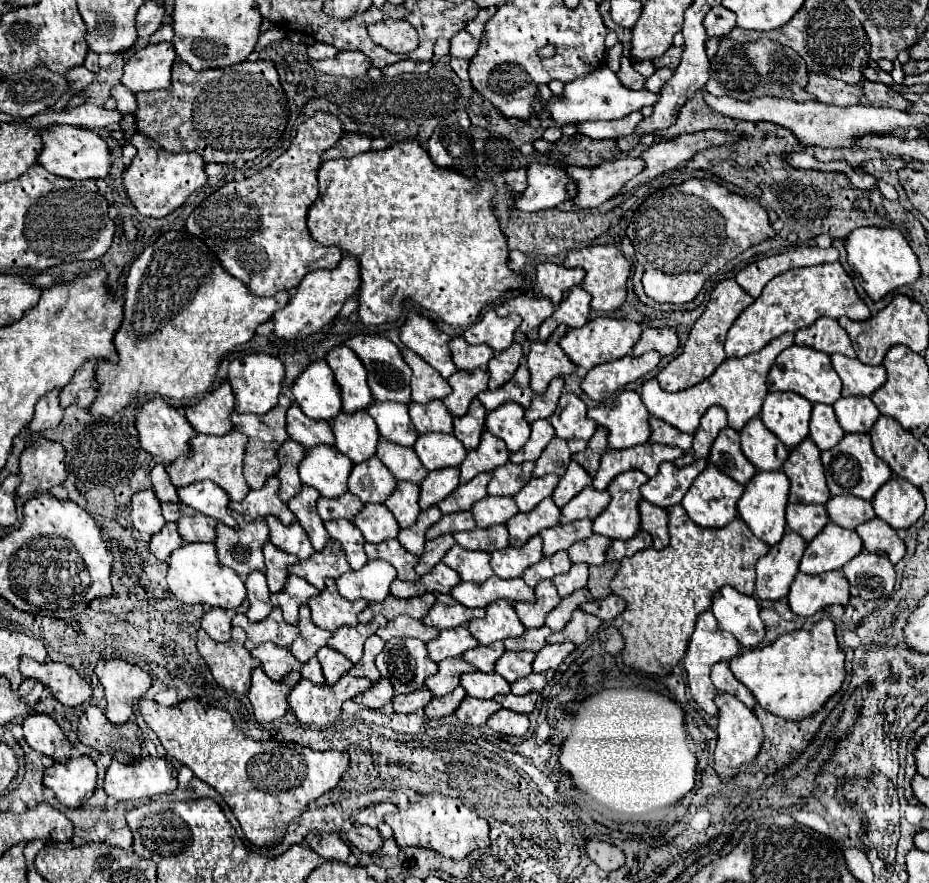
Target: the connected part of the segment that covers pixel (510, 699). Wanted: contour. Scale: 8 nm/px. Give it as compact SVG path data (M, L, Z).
M504 694L504 696L494 696L494 700L508 710L520 712L520 714L530 714L534 710L534 704L538 700L538 694L524 694L524 696L514 696L514 694Z

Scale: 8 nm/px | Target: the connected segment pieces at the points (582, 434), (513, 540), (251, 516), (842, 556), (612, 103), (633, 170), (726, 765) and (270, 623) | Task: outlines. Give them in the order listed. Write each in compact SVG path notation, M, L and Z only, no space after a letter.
M562 394L550 422L558 438L588 440L596 432L596 422L586 416L588 408L576 394Z
M546 498L532 512L528 512L528 514L520 512L518 518L512 518L506 524L506 528L510 532L510 546L520 548L540 530L558 526L558 524L560 524L560 508L554 504L552 498Z
M272 476L260 490L250 490L246 500L230 502L230 508L236 510L246 522L254 522L258 516L274 516L280 522L286 522L286 526L290 526L296 518L290 508L278 498L278 486L278 478Z
M828 522L826 528L808 544L800 572L822 574L830 570L840 570L846 562L862 552L862 540L854 530L846 530Z
M604 64L594 68L588 76L578 78L570 84L564 84L562 94L552 96L546 104L542 104L542 98L534 98L534 116L540 114L540 110L548 110L550 118L558 124L574 124L574 122L584 122L584 120L616 120L624 118L626 114L640 110L642 106L654 106L658 100L658 94L652 94L648 90L630 90L624 88L618 80L618 76Z
M622 156L612 162L602 162L598 166L568 166L566 172L576 184L576 196L572 198L578 208L598 208L608 198L616 196L618 190L642 170L642 160L634 156Z
M718 694L716 704L720 708L720 716L718 716L718 744L714 750L714 770L718 772L722 782L730 782L732 778L738 776L738 770L744 764L752 762L760 754L764 730L754 712L750 712L742 702L738 702L738 698L730 694Z
M278 608L272 610L272 614L264 622L250 622L244 614L236 614L232 618L232 626L240 626L246 630L246 650L252 652L256 646L264 642L272 642L276 646L288 648L298 638L298 626L286 624L282 618L282 612Z

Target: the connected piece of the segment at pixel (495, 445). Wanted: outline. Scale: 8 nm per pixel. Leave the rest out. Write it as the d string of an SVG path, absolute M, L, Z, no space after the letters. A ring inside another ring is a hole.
M484 430L480 446L476 450L470 450L460 466L460 484L470 482L474 476L482 472L492 472L494 468L506 464L508 458L510 458L510 450L502 442L502 438Z

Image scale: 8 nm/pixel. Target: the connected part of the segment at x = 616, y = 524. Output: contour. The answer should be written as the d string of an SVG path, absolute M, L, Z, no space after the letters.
M640 470L622 472L612 480L608 492L612 502L608 508L594 520L594 534L608 536L612 540L630 540L640 530L640 516L638 516L638 502L640 486L648 482L648 476Z

